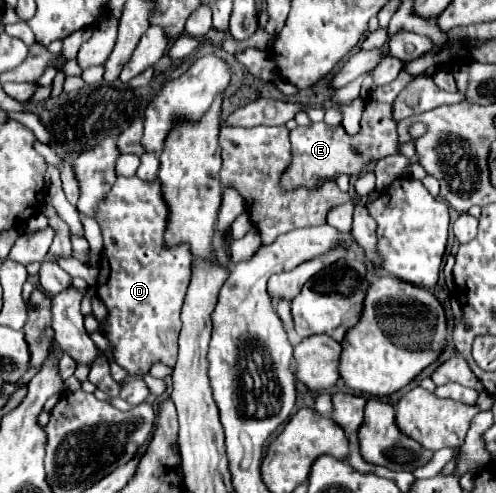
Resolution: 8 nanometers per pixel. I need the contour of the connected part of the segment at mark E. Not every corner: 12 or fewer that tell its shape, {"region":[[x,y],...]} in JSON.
{"region":[[401,74],[365,104],[361,130],[325,122],[291,130],[293,164],[283,186],[357,176],[397,154],[391,102]]}

